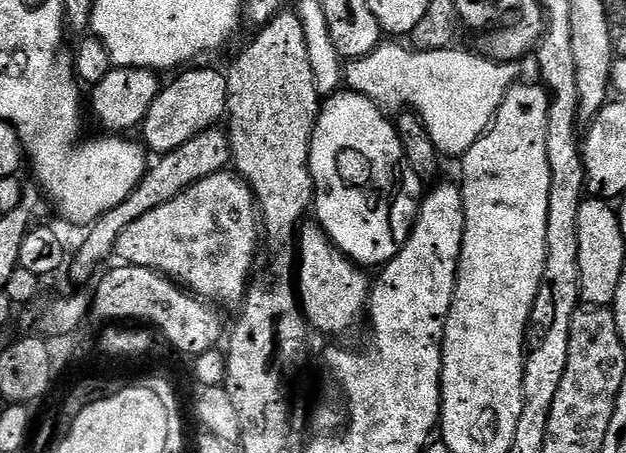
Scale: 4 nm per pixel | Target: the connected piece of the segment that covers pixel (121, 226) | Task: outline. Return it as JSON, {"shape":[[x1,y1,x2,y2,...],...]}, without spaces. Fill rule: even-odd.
{"shape":[[212,127,201,131,189,143,185,143,179,149,174,149,168,153,162,154,158,158,159,161,150,166,147,172,139,180,139,185,133,190,125,199,125,203,117,203,117,207,113,207,113,211,105,211,105,215,101,215,97,220,91,222,87,233,83,237,83,242,79,245,79,250,74,250,73,260,71,265,71,277,75,281,87,281,94,273,95,268,98,267,102,261,112,260,115,244,121,235,121,231,125,231,125,227,129,227,129,223,137,223,137,219,141,219,141,215,149,215,149,211,153,211,157,207,161,207,165,203,169,203,169,199,173,199,181,191,185,191,189,186,196,185,201,179,205,179,214,173,222,173,232,164,231,160,231,139,226,128,219,129,220,127]]}

